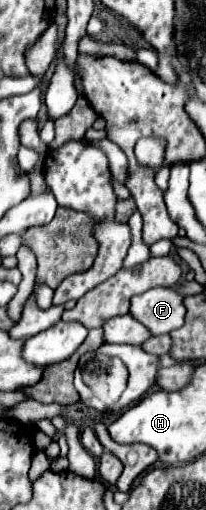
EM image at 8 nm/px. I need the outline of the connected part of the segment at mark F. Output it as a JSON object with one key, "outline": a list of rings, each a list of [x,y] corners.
{"outline":[[[156,287],[130,301],[130,315],[144,323],[152,335],[164,335],[184,325],[184,295],[176,287]]]}

